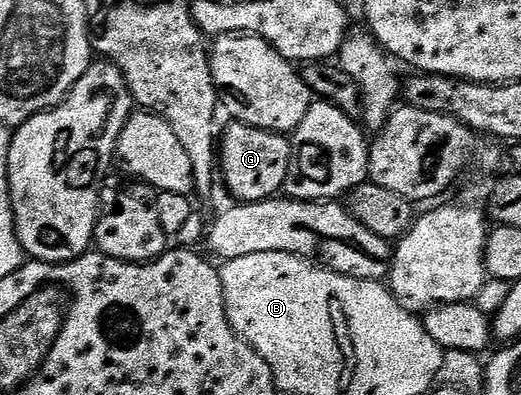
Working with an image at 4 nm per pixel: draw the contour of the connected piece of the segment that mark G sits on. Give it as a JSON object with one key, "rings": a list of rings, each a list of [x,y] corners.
{"rings":[[[240,122],[230,123],[230,128],[224,129],[219,140],[219,168],[223,173],[223,184],[229,187],[229,192],[237,202],[250,204],[276,197],[285,187],[289,179],[289,166],[293,162],[293,145],[288,135],[280,132],[268,132],[262,128],[253,128]]]}

